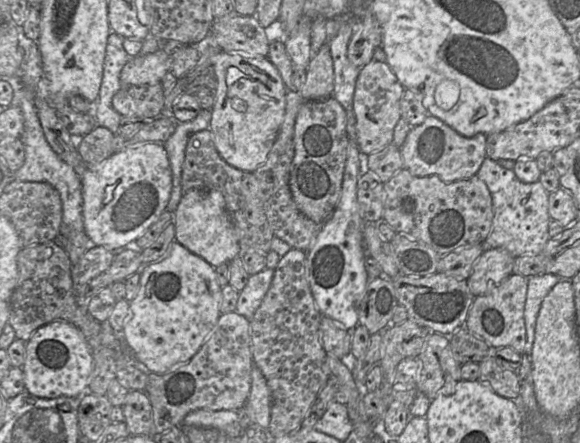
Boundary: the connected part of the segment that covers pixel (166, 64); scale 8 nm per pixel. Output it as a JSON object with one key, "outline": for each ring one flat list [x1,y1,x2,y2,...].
{"outline":[[162,48,132,57,123,67,120,74,122,86,153,85,161,83,165,74,171,70,172,57]]}

